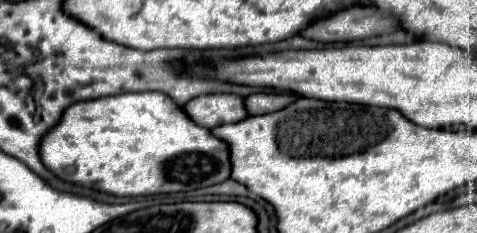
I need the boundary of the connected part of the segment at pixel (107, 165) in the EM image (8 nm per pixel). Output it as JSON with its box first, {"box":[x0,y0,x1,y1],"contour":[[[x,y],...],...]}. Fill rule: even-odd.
{"box":[40,92,232,196],"contour":[[[128,92],[72,104],[44,136],[40,156],[58,178],[114,196],[186,192],[220,184],[232,174],[230,146],[198,126],[164,92]]]}

